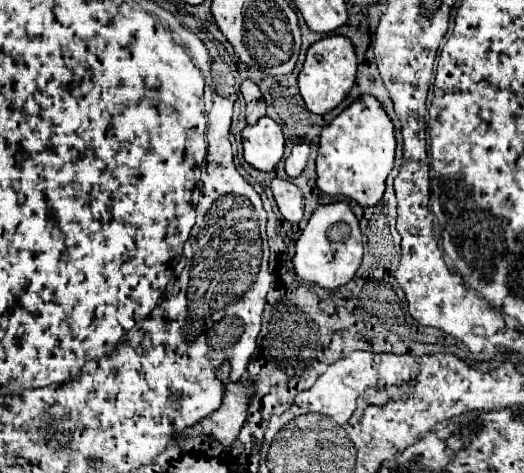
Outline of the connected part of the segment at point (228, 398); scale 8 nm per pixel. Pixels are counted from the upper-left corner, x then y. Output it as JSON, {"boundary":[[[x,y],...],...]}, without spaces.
{"boundary":[[[229,362],[221,366],[217,378],[225,382],[225,398],[221,406],[209,418],[203,418],[191,428],[175,434],[175,438],[205,434],[205,436],[213,436],[223,446],[231,446],[235,442],[247,420],[247,406],[255,396],[255,386],[251,378],[243,382],[229,382]]]}

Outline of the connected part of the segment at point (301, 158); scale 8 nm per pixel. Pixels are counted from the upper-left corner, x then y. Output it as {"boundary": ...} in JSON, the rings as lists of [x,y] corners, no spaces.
{"boundary":[[[295,144],[291,154],[285,160],[287,176],[291,176],[291,178],[299,176],[307,164],[307,156],[309,156],[309,144]]]}

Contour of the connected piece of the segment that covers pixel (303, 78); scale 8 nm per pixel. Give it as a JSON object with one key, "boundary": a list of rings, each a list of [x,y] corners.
{"boundary":[[[327,36],[307,50],[307,58],[303,64],[303,70],[299,72],[297,84],[299,92],[307,104],[307,108],[313,114],[327,114],[331,112],[353,88],[355,84],[355,72],[357,72],[357,58],[353,44],[345,36]]]}

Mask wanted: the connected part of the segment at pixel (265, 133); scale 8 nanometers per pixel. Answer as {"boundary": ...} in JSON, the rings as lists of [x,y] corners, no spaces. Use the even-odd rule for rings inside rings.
{"boundary":[[[269,116],[261,118],[253,126],[243,130],[243,150],[245,160],[263,172],[269,172],[277,166],[283,156],[283,132],[281,126]]]}

